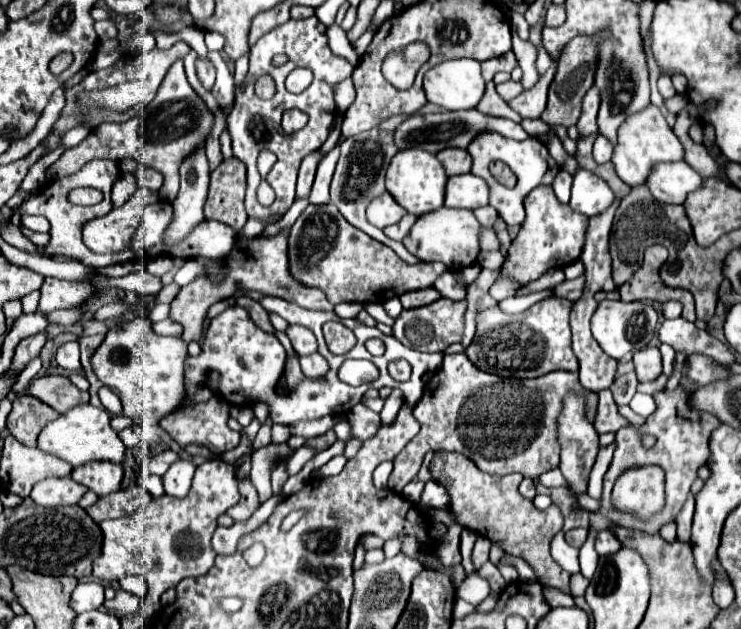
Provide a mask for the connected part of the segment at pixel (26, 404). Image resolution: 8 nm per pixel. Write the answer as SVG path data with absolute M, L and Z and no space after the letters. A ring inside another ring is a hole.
M18 395L12 401L12 411L6 419L6 429L22 445L36 447L36 439L38 439L38 433L42 431L42 427L46 423L54 421L58 415L60 415L58 411L44 405L42 401L28 397L28 395Z

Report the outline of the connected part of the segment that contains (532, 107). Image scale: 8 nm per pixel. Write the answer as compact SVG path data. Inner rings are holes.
M550 69L548 73L544 73L544 75L540 77L540 81L538 81L532 89L528 89L528 91L520 93L518 97L514 97L512 101L508 101L508 105L510 105L520 117L538 119L538 117L542 115L542 111L546 109L548 85L550 85L552 79L554 79L554 71L556 71L556 69Z

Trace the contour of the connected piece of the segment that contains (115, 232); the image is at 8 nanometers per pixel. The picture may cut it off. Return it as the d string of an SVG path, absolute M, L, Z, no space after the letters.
M138 189L122 207L116 207L108 215L92 219L92 221L88 221L88 225L84 225L84 229L82 229L84 245L92 253L118 253L118 251L124 251L128 247L128 243L130 243L132 233L136 231L136 227L142 221L142 209L148 203L156 203L156 201L158 201L158 193L154 193L150 189Z

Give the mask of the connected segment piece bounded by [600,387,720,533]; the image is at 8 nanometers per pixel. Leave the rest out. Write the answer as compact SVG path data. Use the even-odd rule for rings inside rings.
M676 387L674 391L660 391L654 395L656 403L658 403L658 411L650 417L646 417L646 421L642 425L626 425L616 433L616 451L612 457L612 463L604 475L604 493L602 493L602 513L606 517L610 517L614 521L614 525L620 527L628 527L628 529L640 529L646 533L658 533L658 529L664 523L670 523L676 519L678 511L682 509L686 495L690 493L690 485L694 483L694 479L698 477L698 467L702 463L708 461L710 457L710 447L708 447L708 439L710 433L720 425L720 421L710 415L710 413L702 413L690 407L690 391L684 391L682 387ZM638 431L646 431L650 435L656 437L656 443L652 447L644 447L642 439L638 435ZM634 465L658 465L664 469L664 485L666 485L666 509L662 513L658 513L658 517L650 517L650 521L638 521L638 517L630 517L630 513L618 513L618 509L614 509L614 505L610 505L610 493L612 493L612 483L616 481L616 477L626 471L628 467Z

